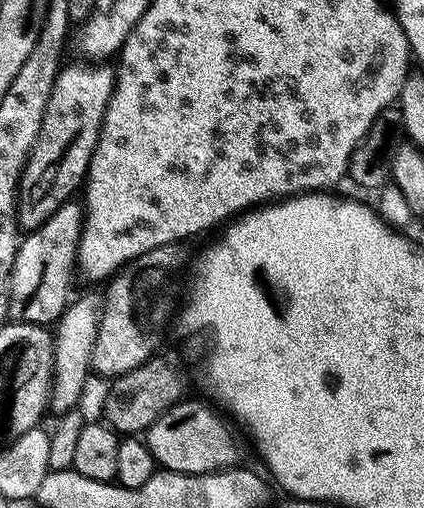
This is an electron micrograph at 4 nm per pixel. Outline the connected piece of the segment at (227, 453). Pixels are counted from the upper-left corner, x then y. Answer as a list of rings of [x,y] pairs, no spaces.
[[[181,399],[168,408],[165,413],[158,415],[158,419],[154,419],[154,423],[143,434],[142,440],[147,445],[150,455],[154,455],[157,466],[161,470],[169,469],[182,475],[219,473],[222,469],[239,466],[241,464],[239,435],[241,436],[241,434],[234,428],[233,422],[207,400],[204,400],[205,402],[188,400]]]

